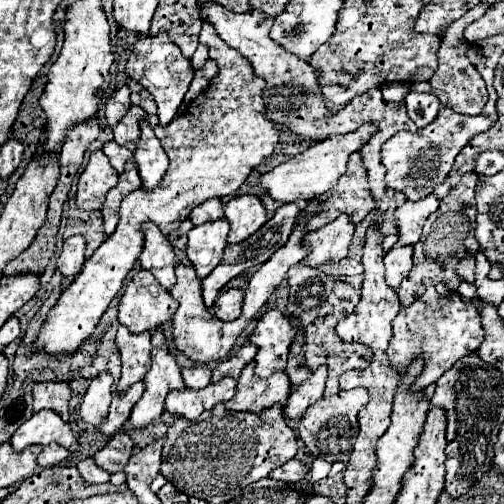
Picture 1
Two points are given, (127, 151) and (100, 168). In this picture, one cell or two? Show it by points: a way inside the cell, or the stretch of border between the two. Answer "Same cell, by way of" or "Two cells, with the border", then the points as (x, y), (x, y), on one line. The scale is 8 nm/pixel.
Two cells, with the border (100, 149), (107, 156), (111, 166), (120, 175)

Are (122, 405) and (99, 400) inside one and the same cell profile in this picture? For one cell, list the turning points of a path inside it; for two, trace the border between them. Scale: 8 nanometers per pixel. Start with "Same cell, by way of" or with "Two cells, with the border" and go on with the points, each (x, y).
Two cells, with the border (97, 427), (101, 426), (101, 424), (103, 424), (103, 422), (107, 419), (109, 408), (115, 394)

